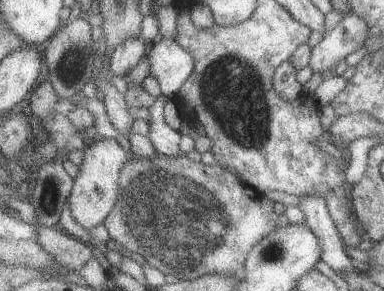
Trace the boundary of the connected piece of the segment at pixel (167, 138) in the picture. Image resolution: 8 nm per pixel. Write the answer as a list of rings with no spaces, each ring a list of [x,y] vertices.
[[[164,94],[156,97],[156,102],[149,109],[149,138],[152,140],[157,153],[166,156],[178,156],[180,151],[180,142],[183,136],[180,131],[171,128],[165,120],[165,106],[169,97]]]

